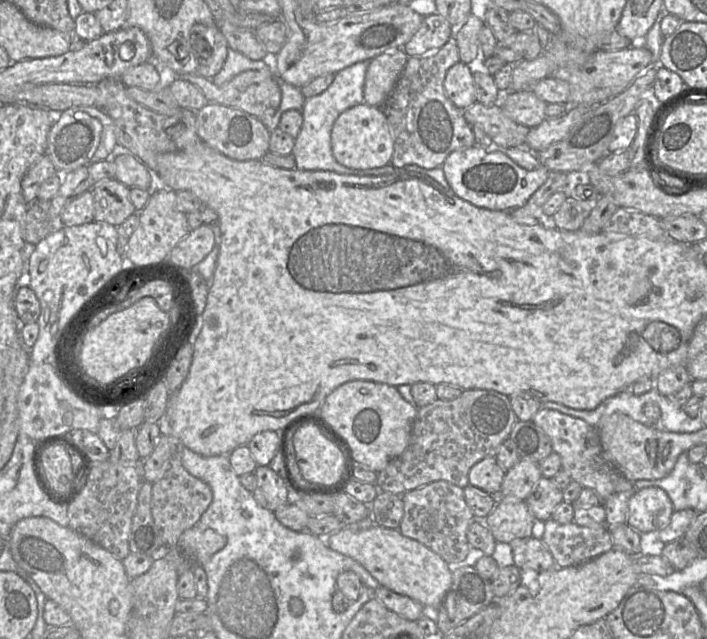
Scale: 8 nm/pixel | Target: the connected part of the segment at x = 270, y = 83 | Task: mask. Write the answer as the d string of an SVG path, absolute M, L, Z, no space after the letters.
M269 69L244 71L221 86L215 85L211 79L194 74L181 74L178 77L197 86L208 102L240 109L257 119L271 118L281 103L281 89L277 76Z

